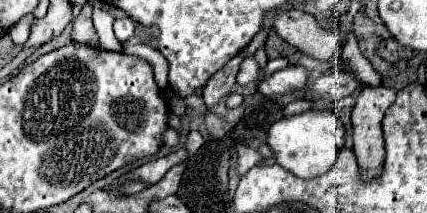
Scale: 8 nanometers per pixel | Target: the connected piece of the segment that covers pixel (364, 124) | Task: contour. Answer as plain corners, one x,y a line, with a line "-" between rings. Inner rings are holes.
362,85
356,105
352,109
352,137
354,137
354,153
358,159
358,167
362,173
362,181
370,183
374,181
380,173
382,173
382,165
384,165
384,139
382,139
382,117
388,109
388,105
396,99
396,89
380,85
380,87
372,87
372,85

